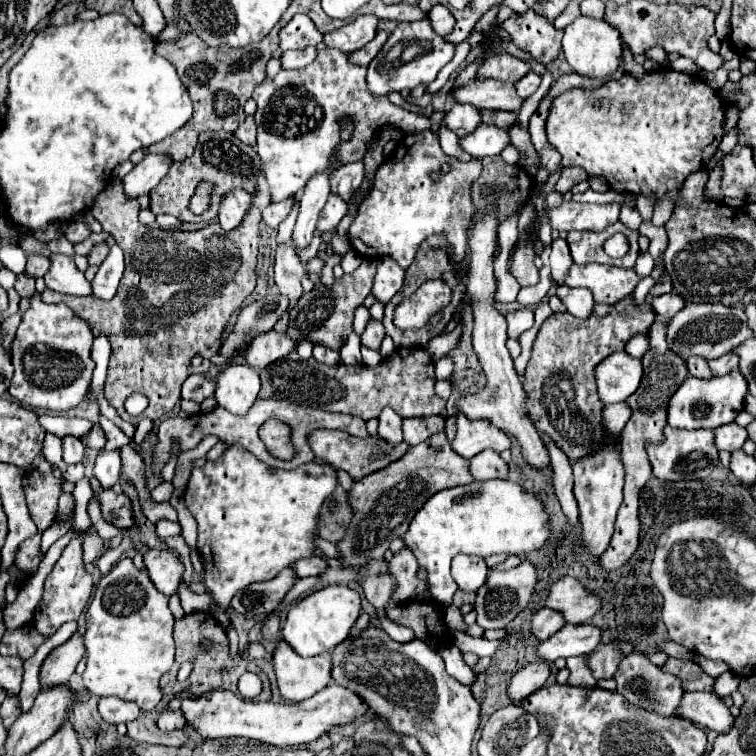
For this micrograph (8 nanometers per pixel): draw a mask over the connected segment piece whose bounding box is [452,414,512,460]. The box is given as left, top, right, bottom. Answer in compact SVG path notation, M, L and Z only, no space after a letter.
M458 414L456 428L458 428L458 432L452 442L452 448L466 460L470 460L472 456L480 454L486 448L504 452L512 446L508 434L500 432L500 428L496 428L488 420L466 420L466 416Z

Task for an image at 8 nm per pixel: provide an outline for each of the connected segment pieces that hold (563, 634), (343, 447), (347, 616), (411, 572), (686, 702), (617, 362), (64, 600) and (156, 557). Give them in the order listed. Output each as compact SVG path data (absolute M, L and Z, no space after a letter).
M566 624L550 640L540 642L538 656L554 662L556 658L570 658L590 654L602 640L602 628L596 624Z
M314 430L308 434L308 444L316 460L320 458L340 470L346 470L356 482L368 476L370 472L376 472L388 466L390 462L398 460L408 450L408 444L400 444L400 448L388 448L388 444L384 444L378 436L370 436L368 440L364 440L364 444L360 444L356 436L348 436L348 432L340 432L340 430Z
M326 586L308 598L302 598L296 606L290 608L282 634L288 644L300 656L318 656L330 652L340 642L344 642L350 634L350 628L356 624L360 616L360 594L348 586Z
M404 546L400 552L396 552L392 556L390 574L396 578L398 590L392 594L392 600L386 604L386 608L404 604L406 600L414 600L420 592L430 590L428 580L418 578L418 568L420 568L418 560L412 554L412 550L408 550L408 546Z
M684 692L680 716L688 718L694 724L708 726L718 734L728 732L728 726L732 726L734 722L734 716L730 714L722 698L712 692Z
M614 352L596 366L598 394L604 404L624 402L642 380L642 364L626 352Z
M78 532L72 536L70 544L62 550L62 556L58 558L58 562L54 564L52 572L44 582L44 594L40 598L40 606L36 606L36 612L34 612L34 626L44 636L54 634L68 620L78 620L92 594L94 580L92 580L92 574L86 572L82 562L82 542L88 534L90 532Z
M152 548L144 554L144 566L148 568L156 588L166 594L172 596L176 594L178 586L184 582L184 564L180 562L180 558L168 550L168 548Z

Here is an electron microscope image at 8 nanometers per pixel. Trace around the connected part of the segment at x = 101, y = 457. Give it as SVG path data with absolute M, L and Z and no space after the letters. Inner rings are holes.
M102 450L96 458L96 466L94 466L94 476L100 480L100 484L104 488L110 488L120 474L120 450Z

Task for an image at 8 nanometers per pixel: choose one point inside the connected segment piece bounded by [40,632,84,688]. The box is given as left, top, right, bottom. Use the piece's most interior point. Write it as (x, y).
(62, 661)

